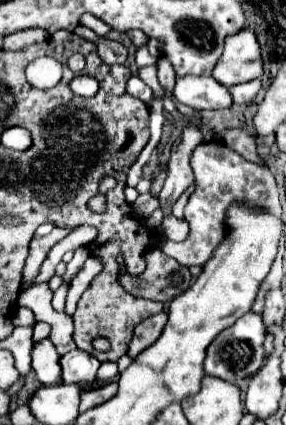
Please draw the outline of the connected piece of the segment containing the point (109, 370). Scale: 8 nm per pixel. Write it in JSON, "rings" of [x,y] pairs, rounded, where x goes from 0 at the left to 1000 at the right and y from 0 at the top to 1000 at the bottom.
{"rings":[[[367,852],[367,856],[353,856],[353,866],[339,875],[339,894],[374,899],[374,894],[395,894],[409,880],[416,880],[409,852]]]}

